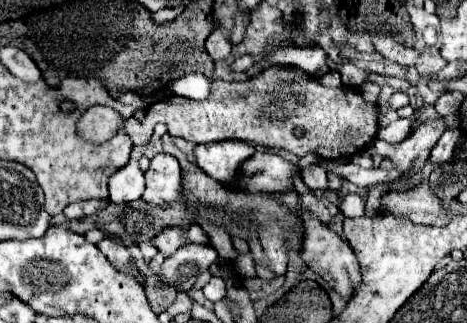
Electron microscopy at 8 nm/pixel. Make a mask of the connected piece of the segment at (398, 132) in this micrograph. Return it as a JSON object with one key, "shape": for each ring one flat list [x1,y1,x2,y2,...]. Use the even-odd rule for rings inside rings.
{"shape":[[418,112,410,120,396,120,396,122,388,124,386,128,378,128,376,138,384,140,388,144,398,144,400,140,406,140,412,134,412,124,414,124,416,116,418,116]]}

